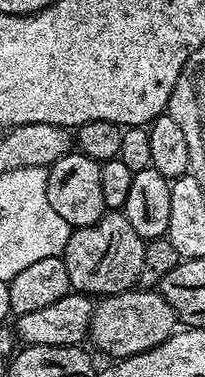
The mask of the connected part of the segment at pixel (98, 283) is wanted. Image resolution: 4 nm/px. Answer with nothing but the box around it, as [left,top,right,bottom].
[60,211,147,297]

